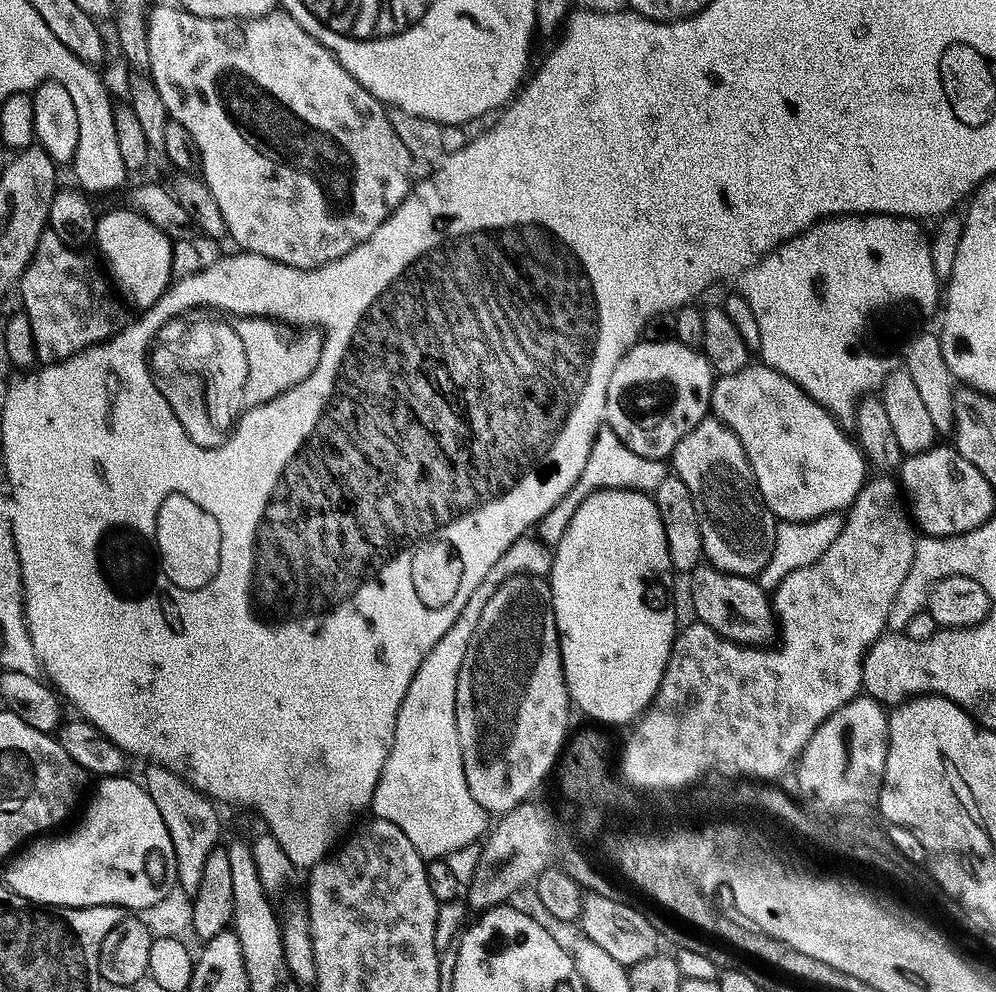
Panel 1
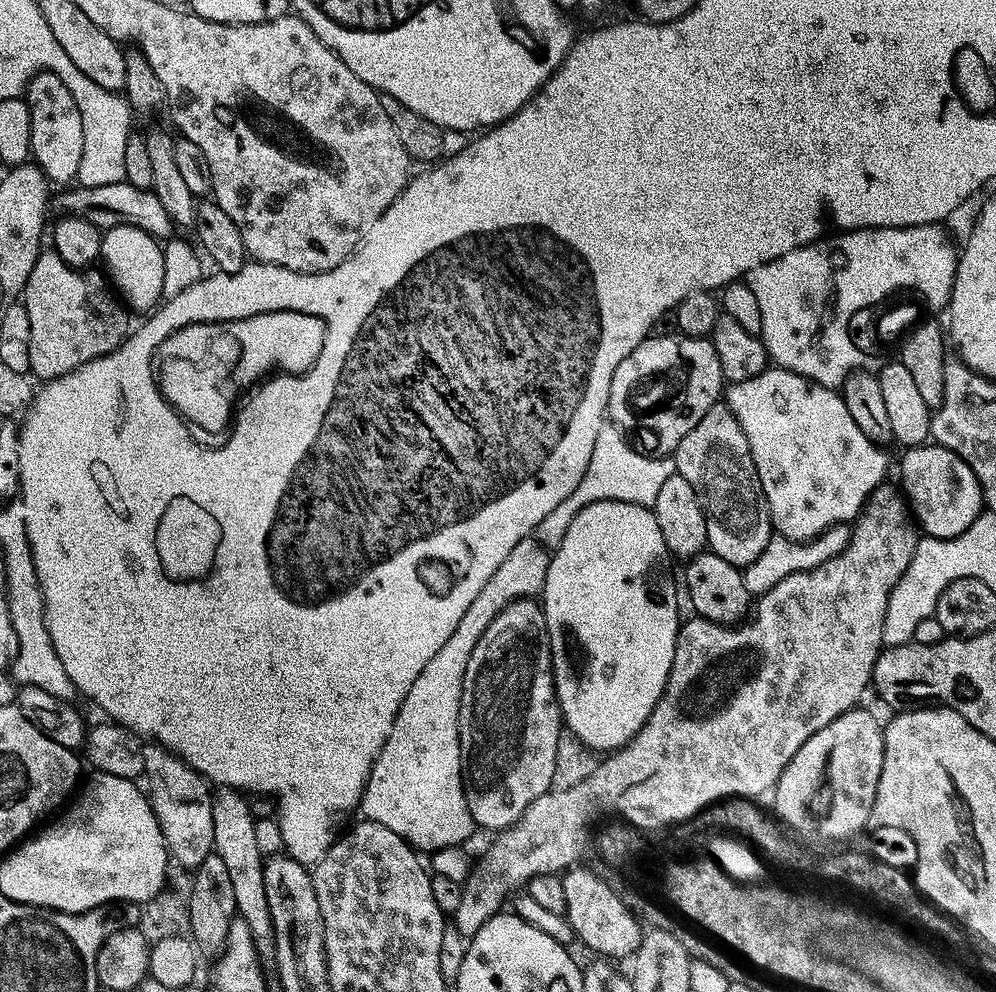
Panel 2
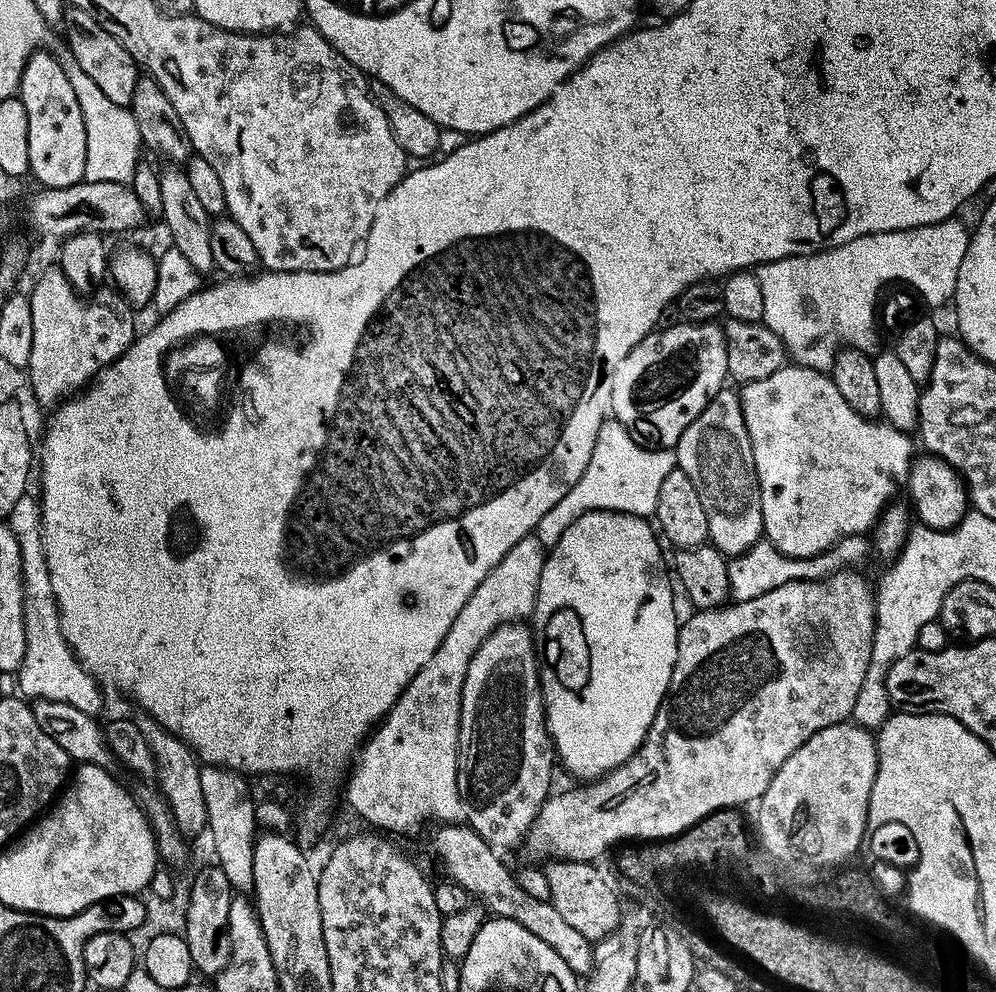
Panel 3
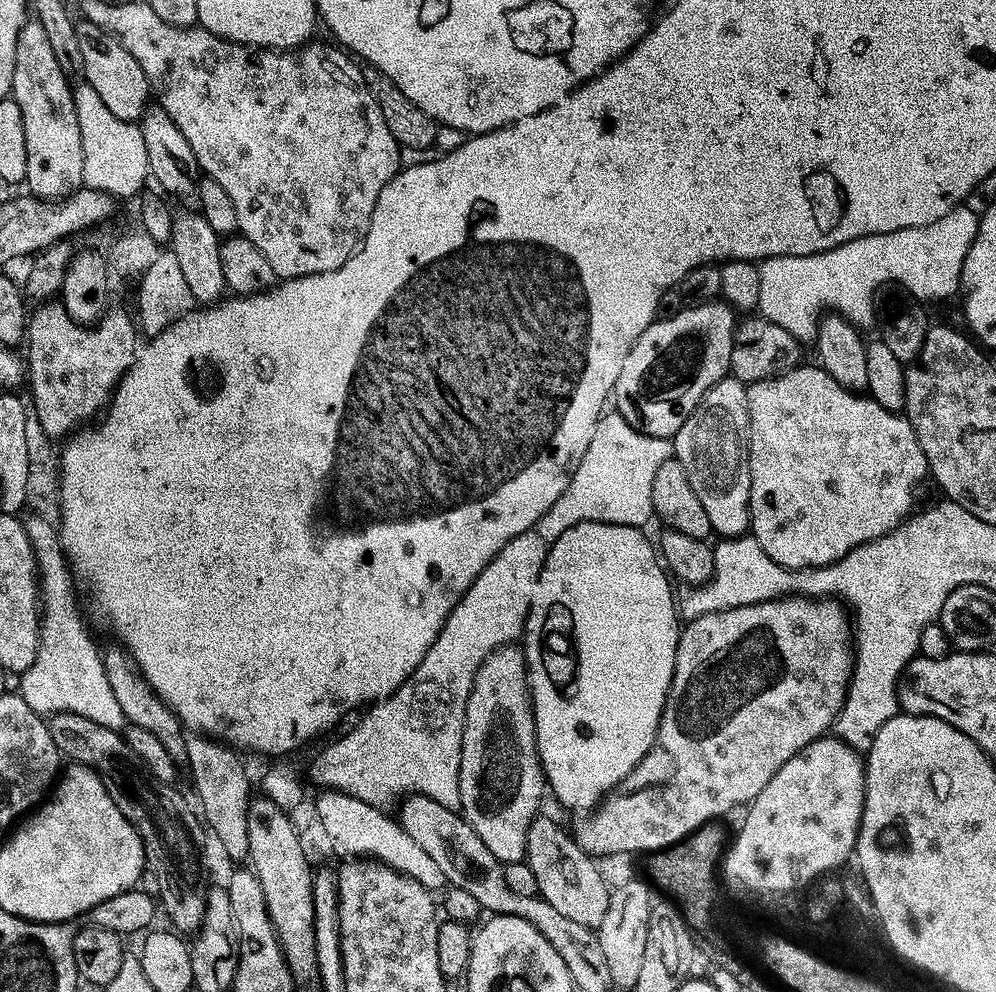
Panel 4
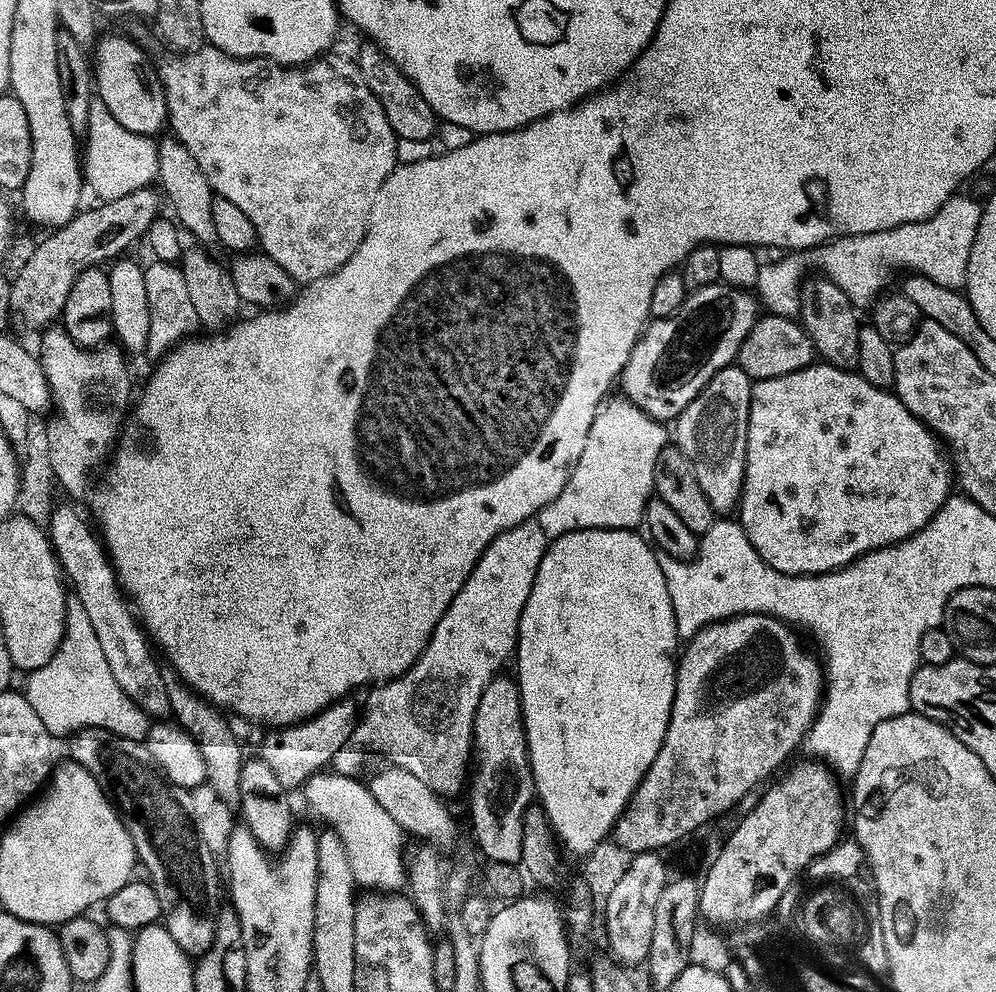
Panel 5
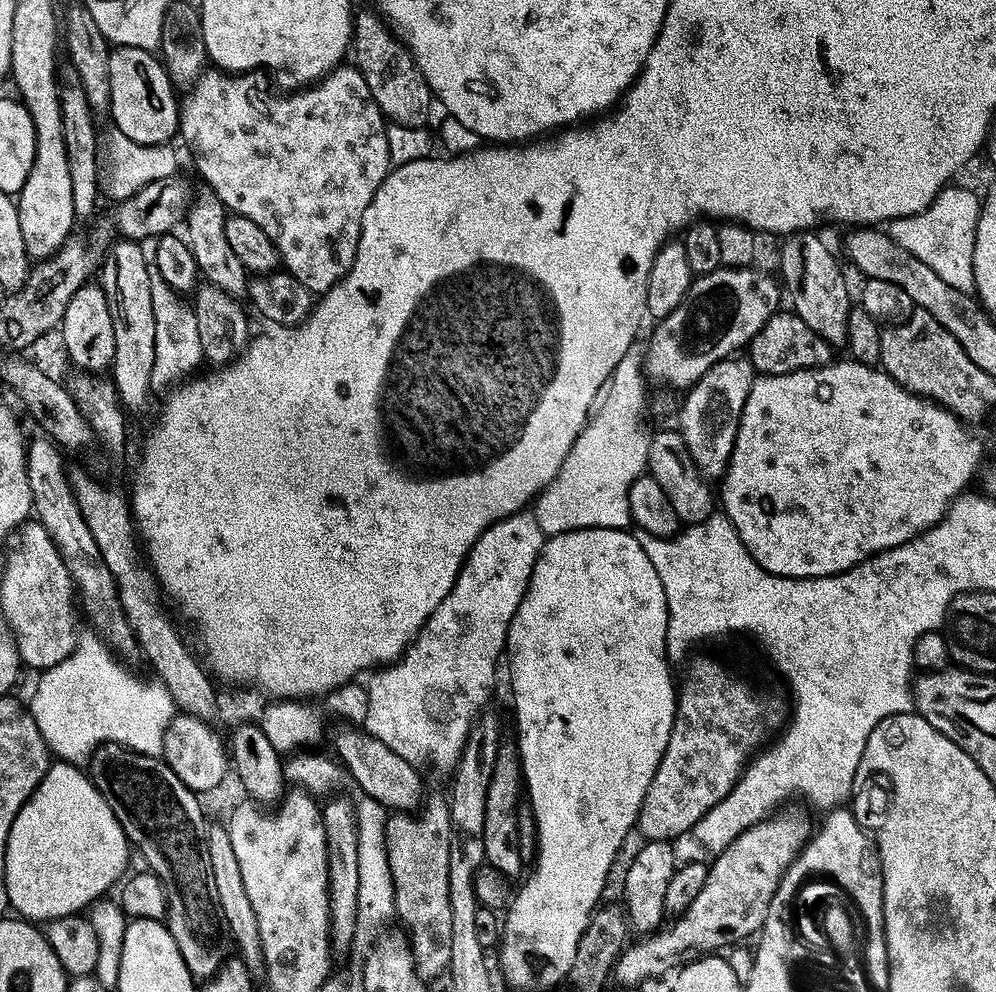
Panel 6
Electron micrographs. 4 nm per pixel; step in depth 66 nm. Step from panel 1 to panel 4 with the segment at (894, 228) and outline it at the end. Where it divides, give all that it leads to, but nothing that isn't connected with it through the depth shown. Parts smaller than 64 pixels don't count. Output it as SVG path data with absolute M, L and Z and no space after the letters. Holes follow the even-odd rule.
M958 206L950 210L938 222L930 222L930 226L918 226L906 230L894 230L890 234L870 234L862 238L854 238L834 250L826 250L809 256L775 256L769 260L759 261L760 284L758 289L758 312L764 319L782 326L782 330L790 330L794 338L801 342L812 342L820 329L820 321L826 310L845 316L850 323L865 326L872 320L874 309L868 305L868 296L872 296L872 288L880 284L880 280L890 282L890 278L904 280L911 288L920 292L920 302L930 300L948 300L961 291L962 266L966 262L966 254L976 237L980 225L980 216L972 213L968 206Z

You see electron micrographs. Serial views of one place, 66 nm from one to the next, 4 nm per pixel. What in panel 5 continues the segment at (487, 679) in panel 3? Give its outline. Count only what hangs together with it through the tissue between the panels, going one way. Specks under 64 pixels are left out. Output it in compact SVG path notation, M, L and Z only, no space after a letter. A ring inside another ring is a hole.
M497 675L496 679L488 683L474 714L474 767L466 784L466 793L468 814L472 818L472 836L485 856L483 859L519 865L522 858L523 814L533 803L534 789L520 709L520 687L511 675L504 675Z

